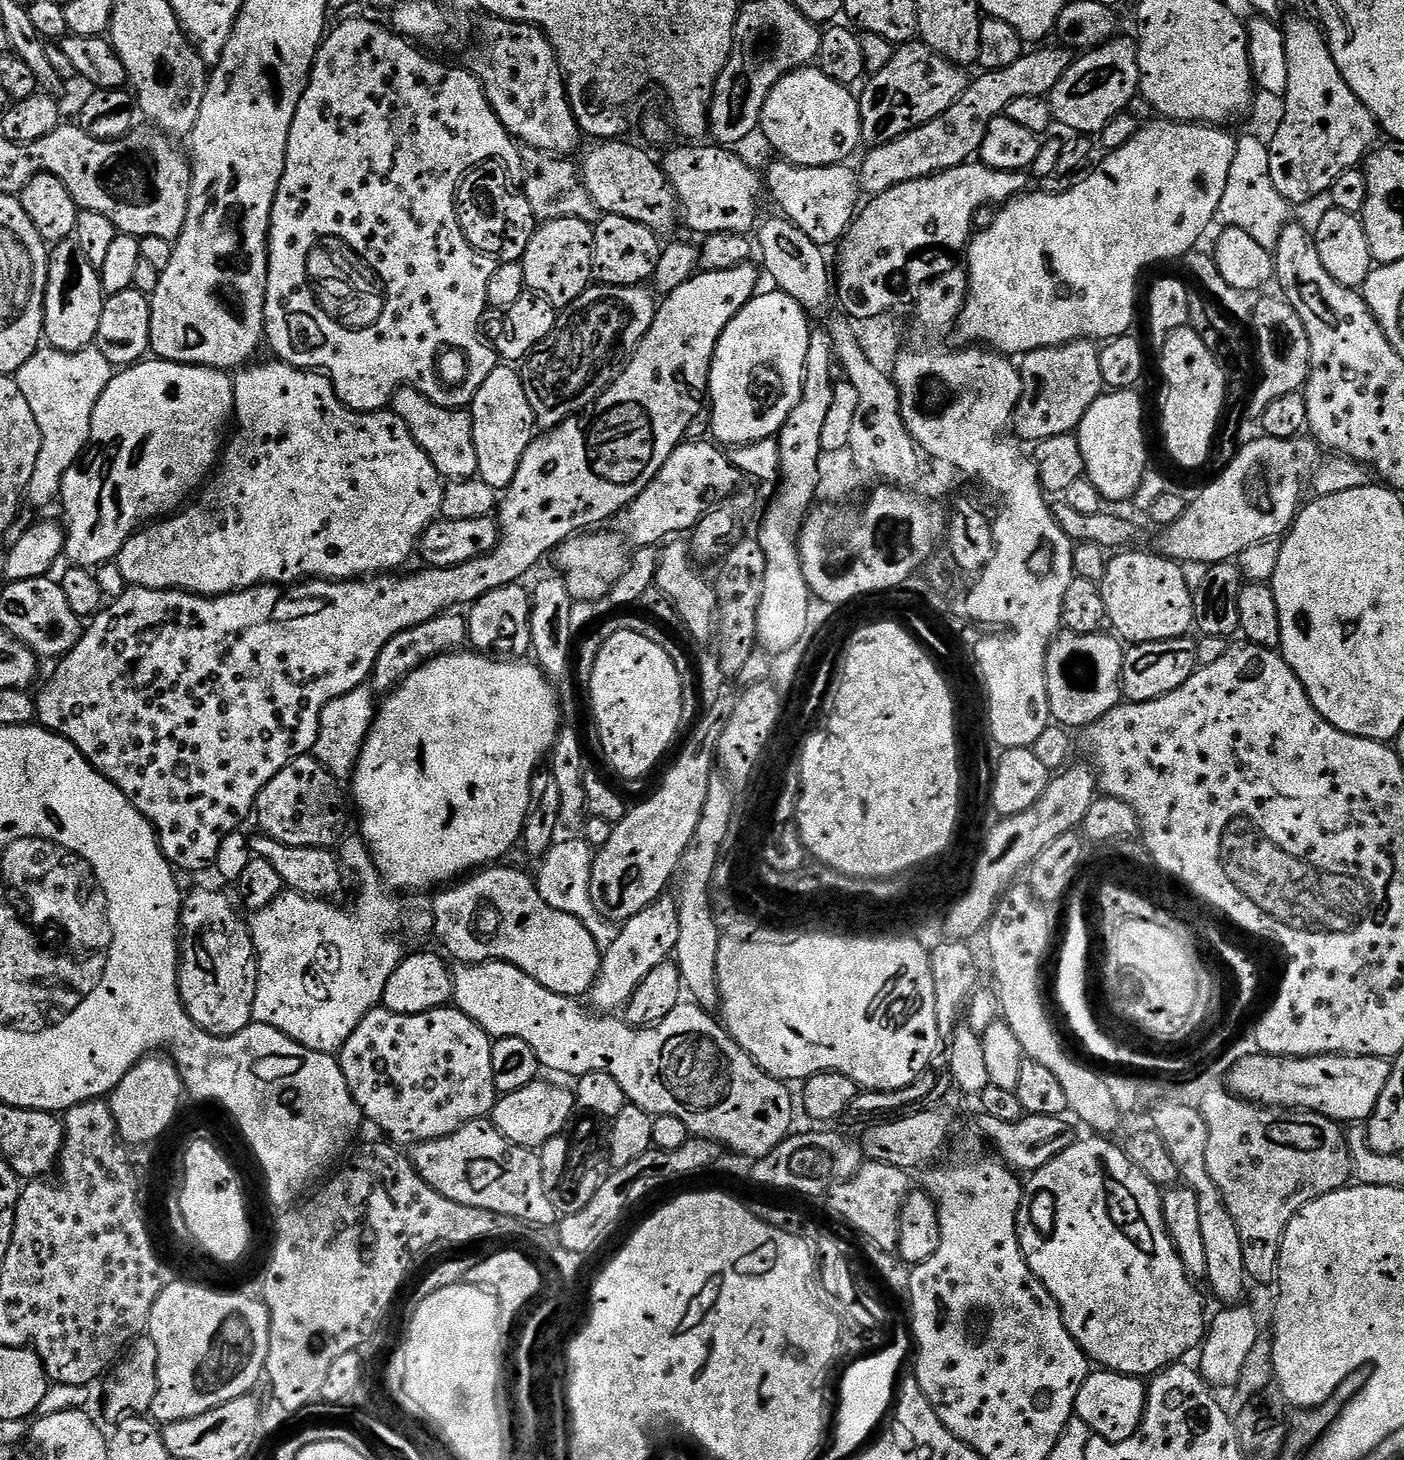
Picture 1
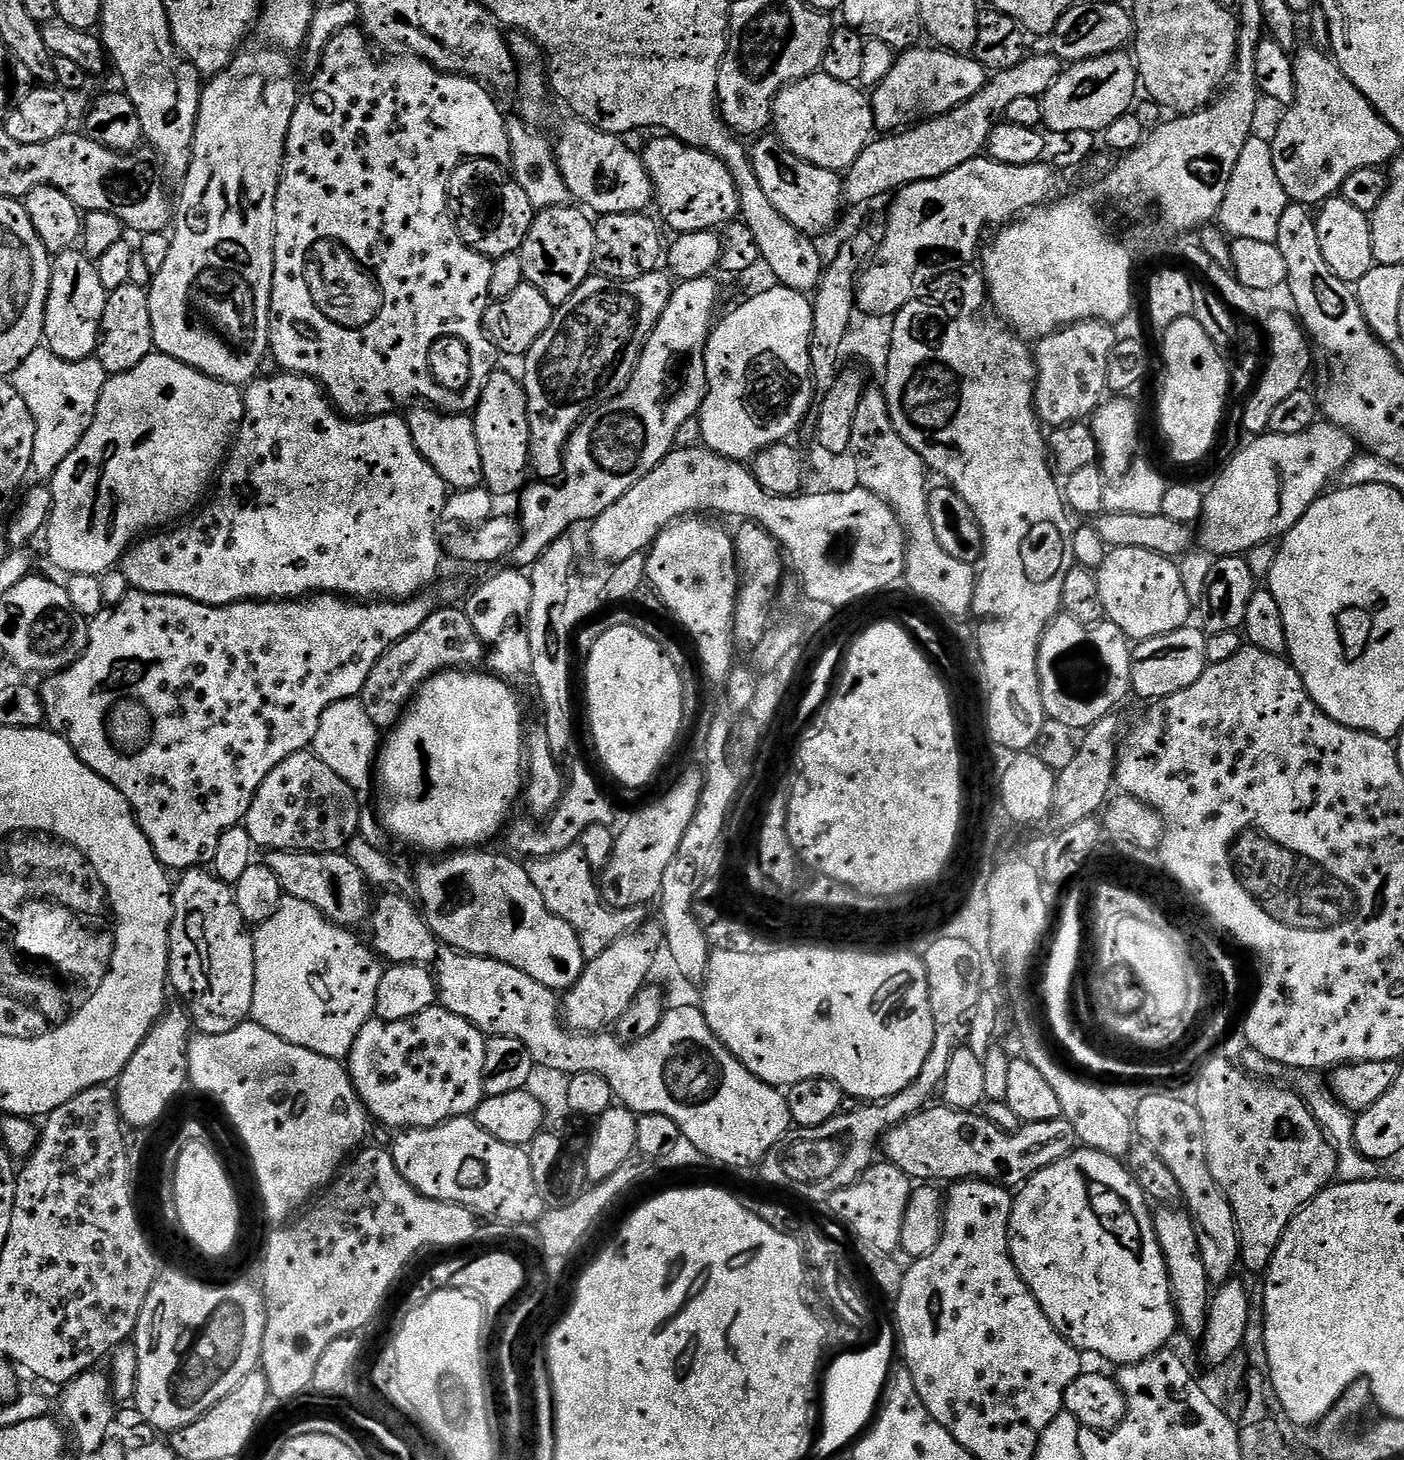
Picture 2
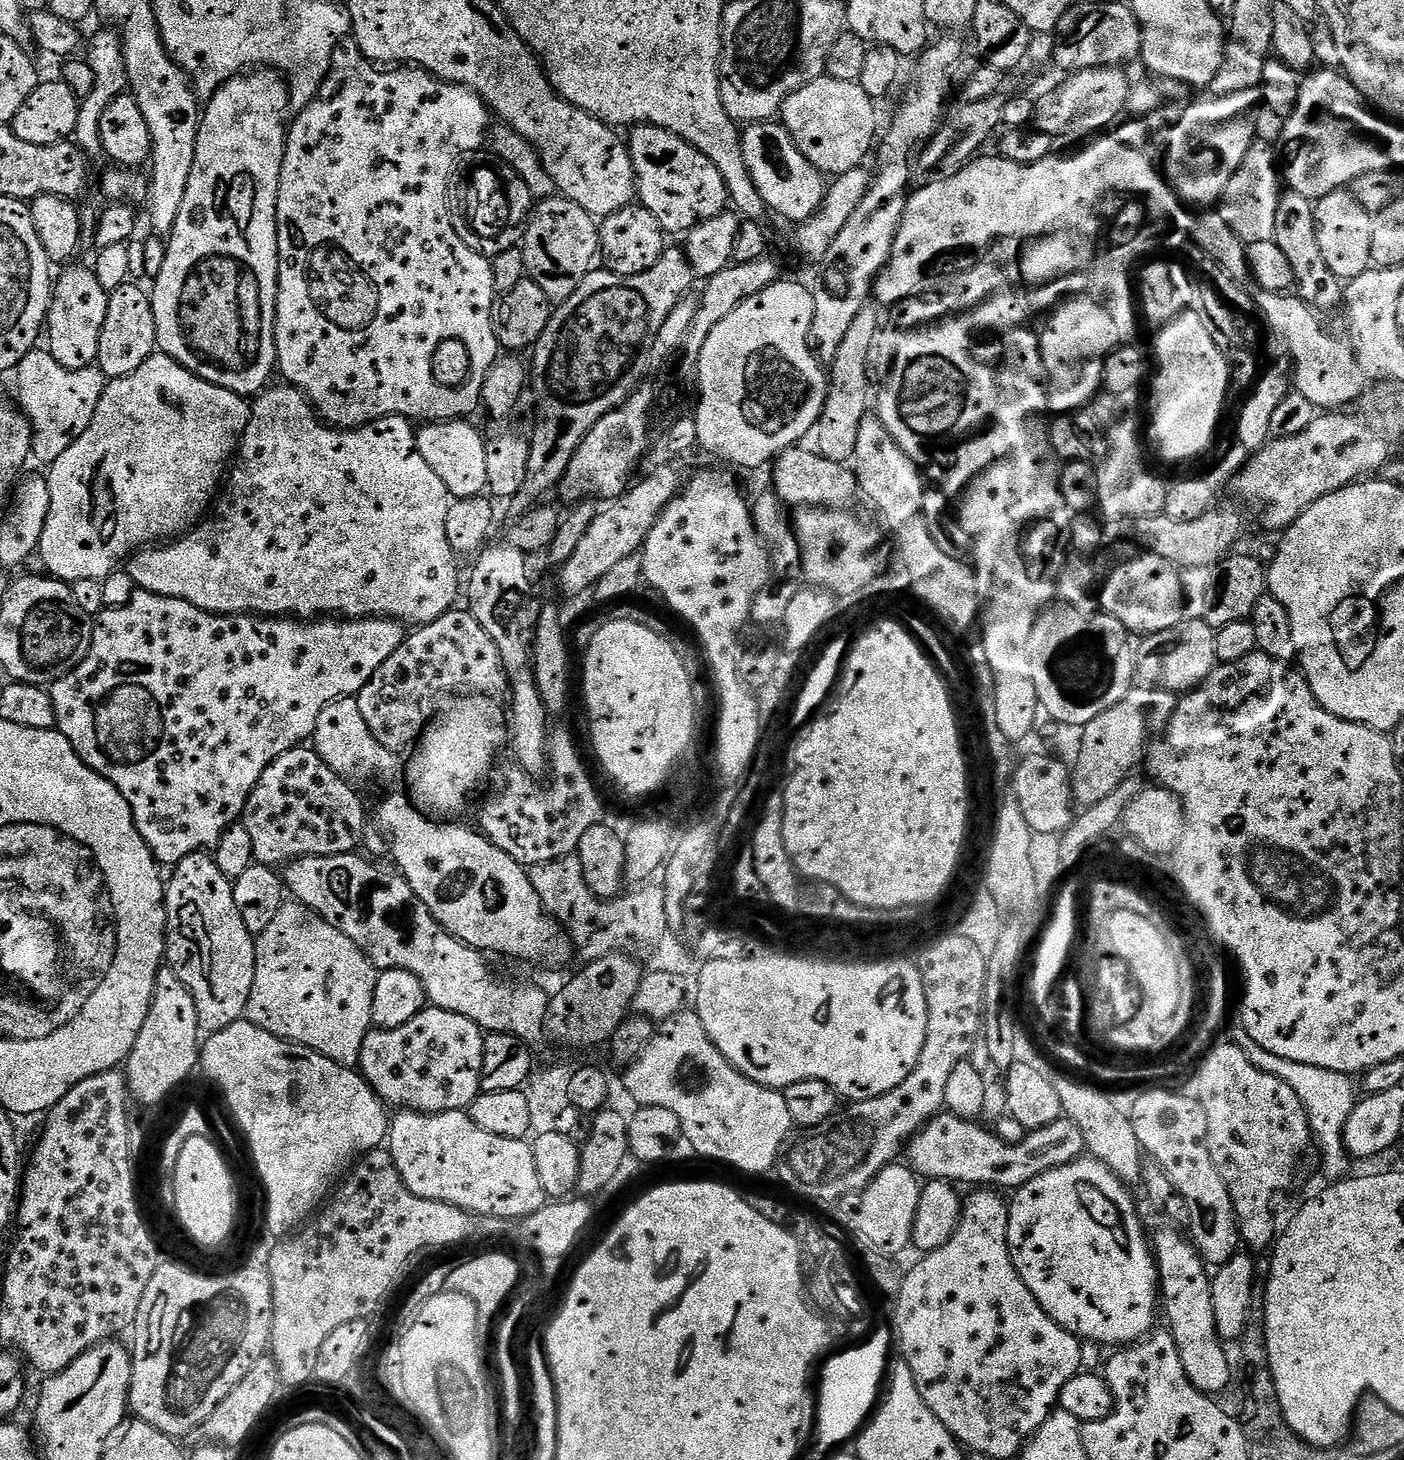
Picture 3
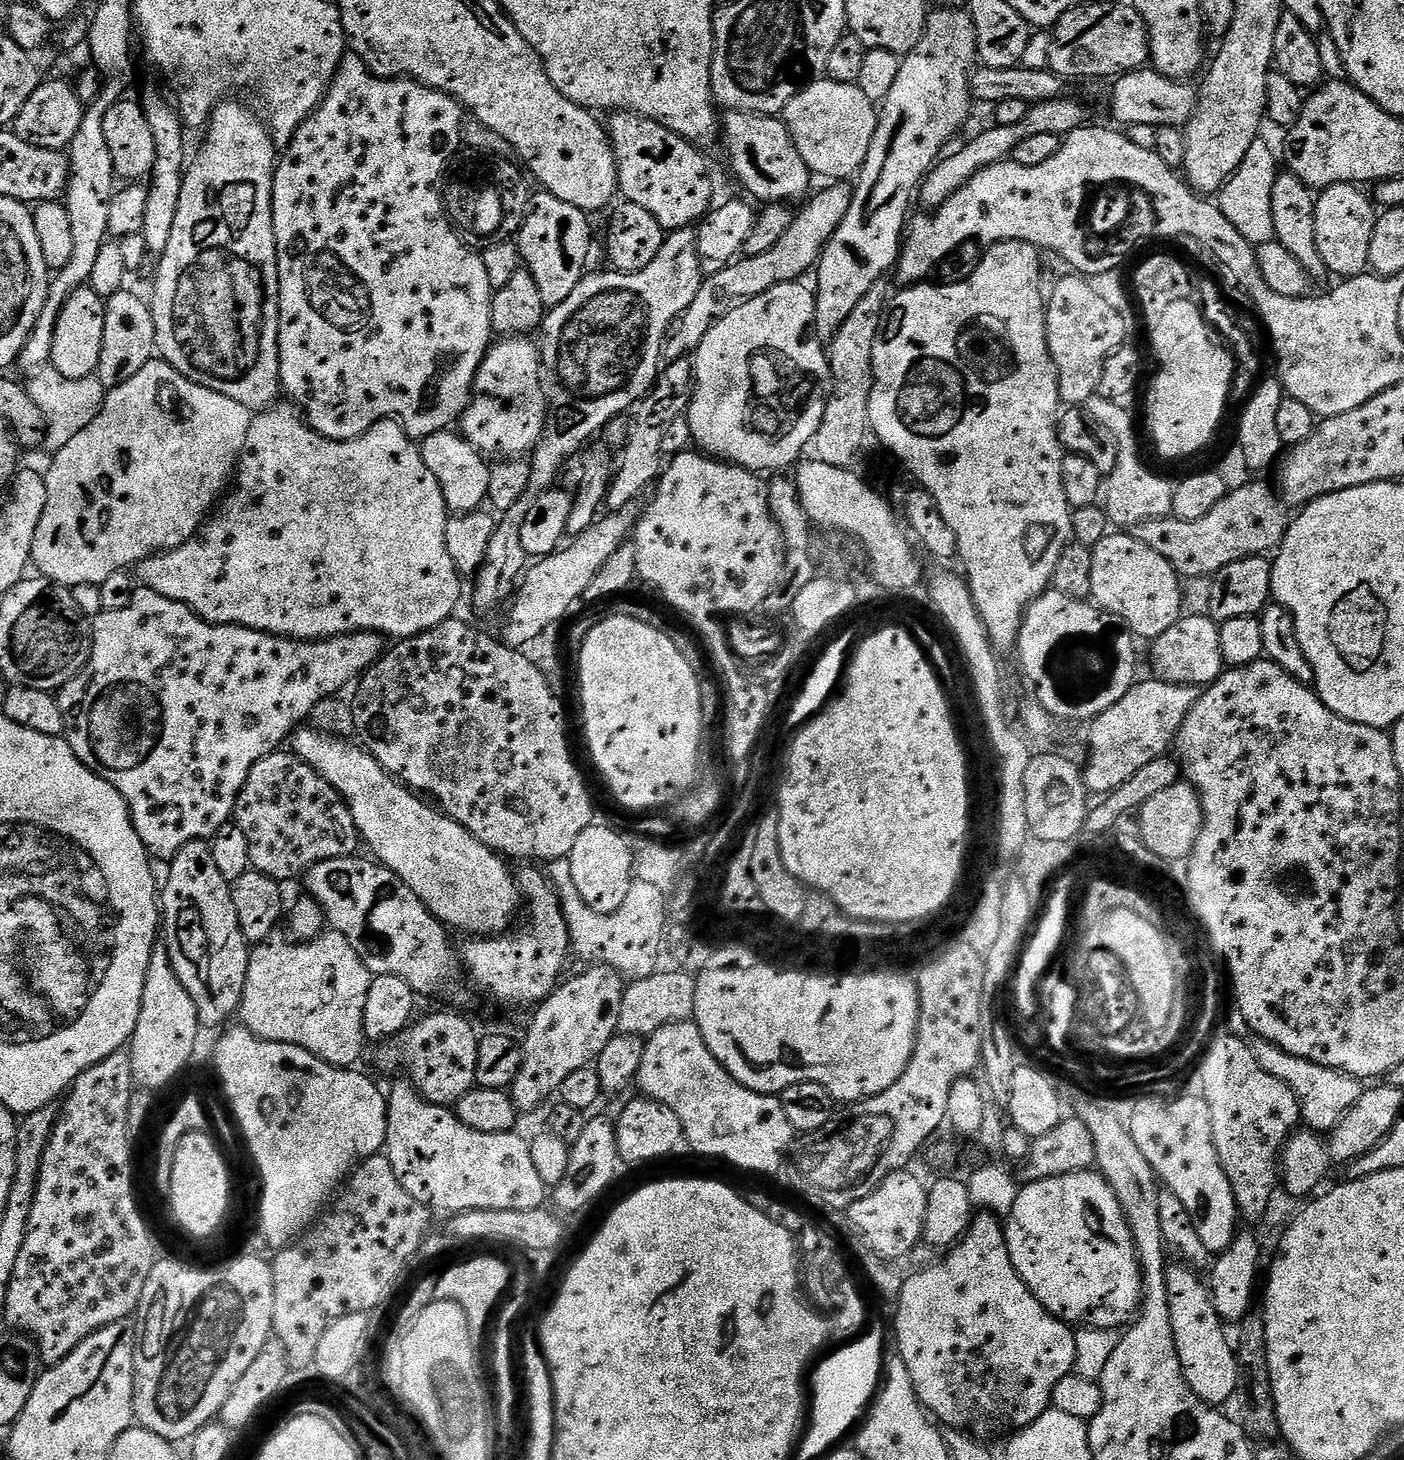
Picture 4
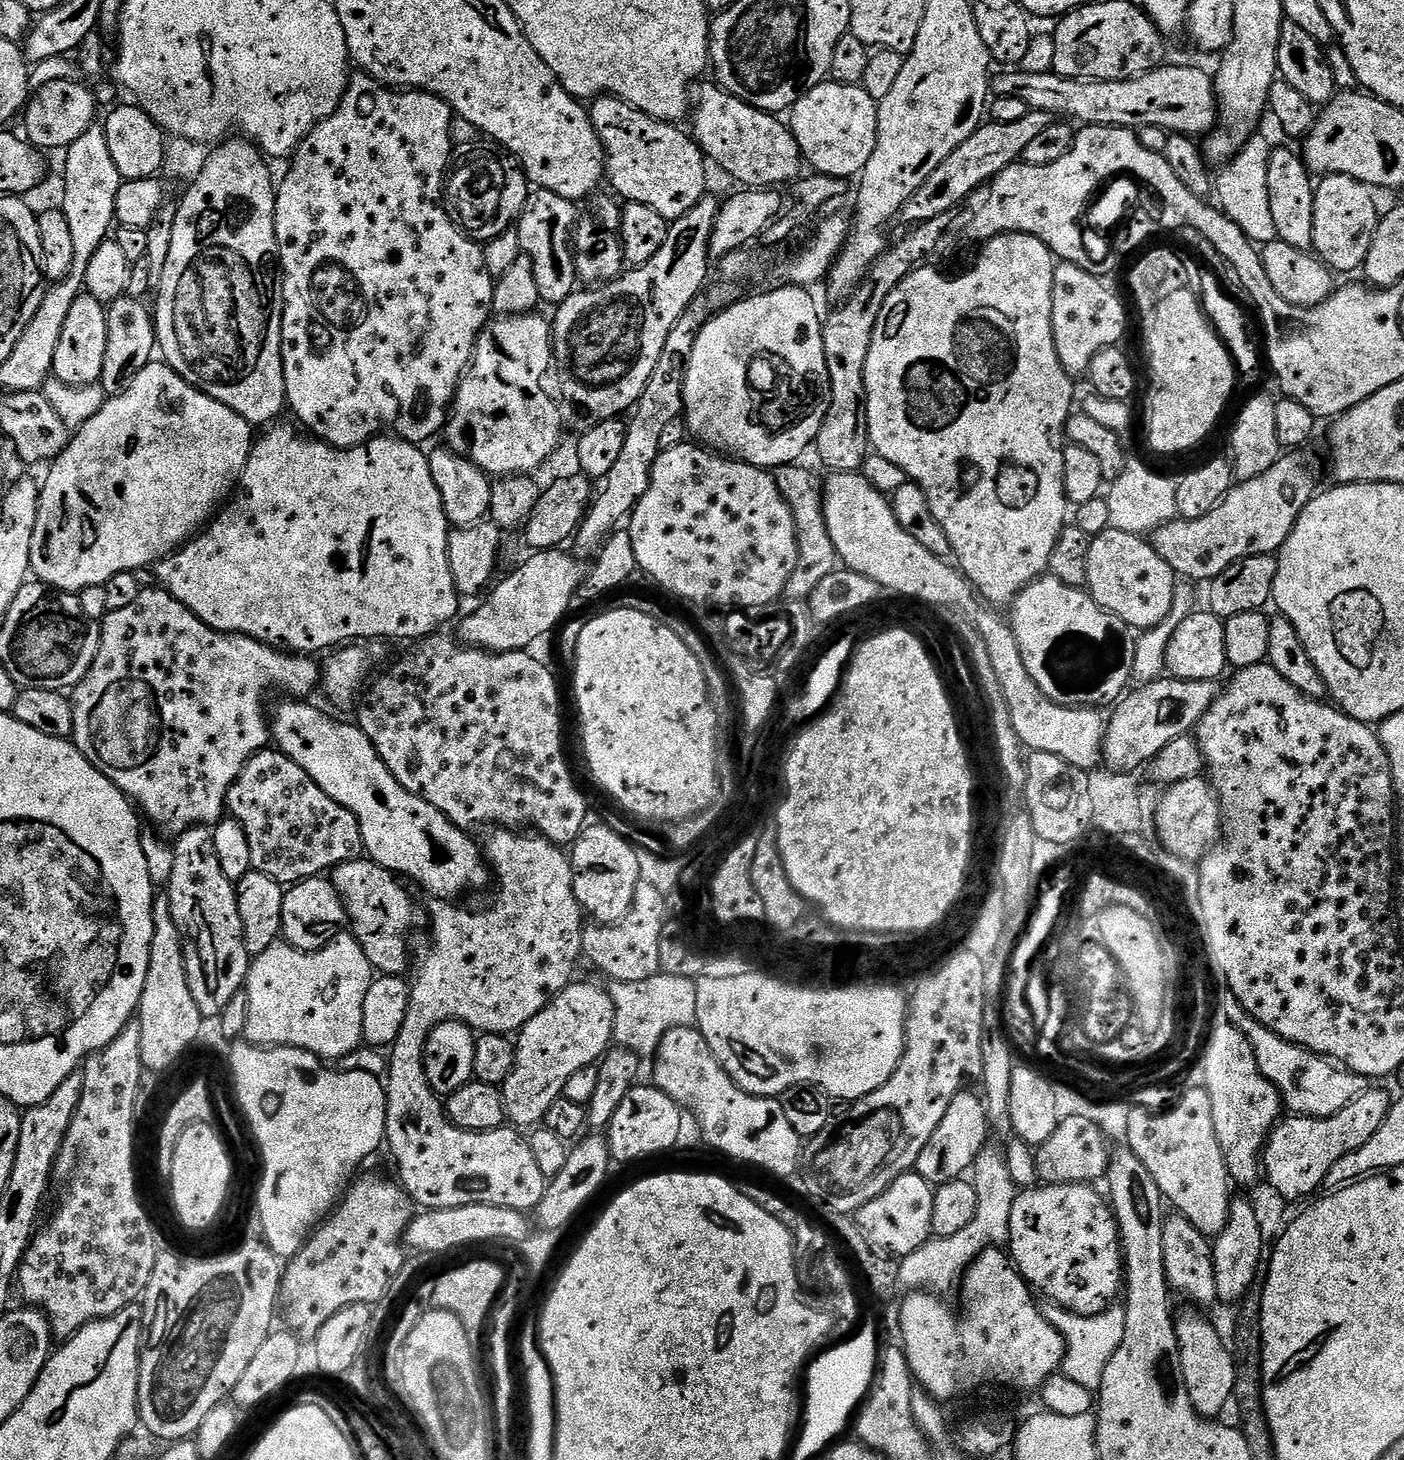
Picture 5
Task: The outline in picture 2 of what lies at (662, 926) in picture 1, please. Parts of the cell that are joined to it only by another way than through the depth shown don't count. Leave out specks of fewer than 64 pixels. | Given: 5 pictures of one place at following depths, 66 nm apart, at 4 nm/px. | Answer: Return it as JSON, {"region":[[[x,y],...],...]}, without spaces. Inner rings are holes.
{"region":[[[652,922],[645,923],[642,930],[631,931],[627,936],[618,938],[598,957],[589,959],[584,973],[573,988],[567,989],[562,996],[562,1016],[567,1027],[573,1032],[603,1032],[611,1029],[645,985],[656,960],[656,951],[662,948],[662,936]]]}

